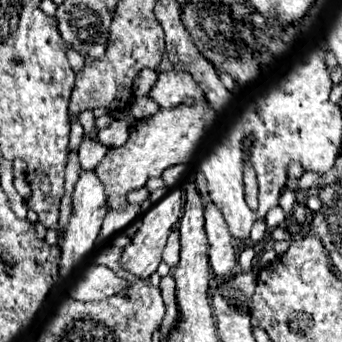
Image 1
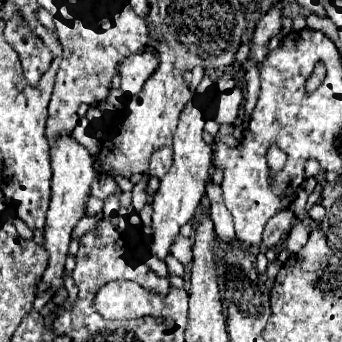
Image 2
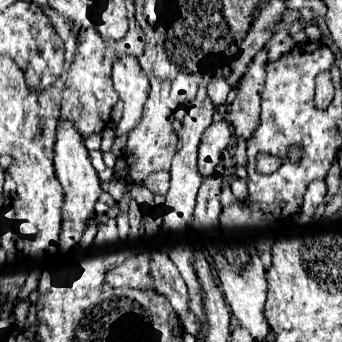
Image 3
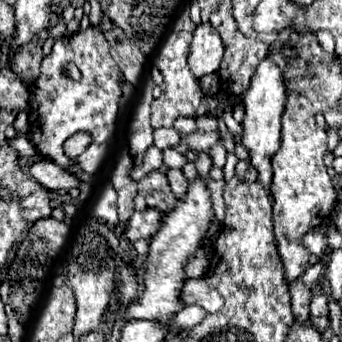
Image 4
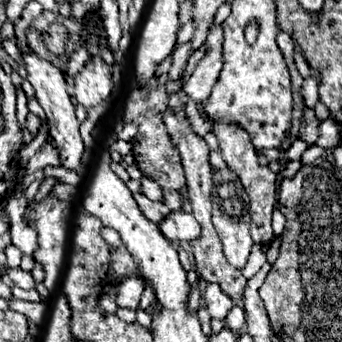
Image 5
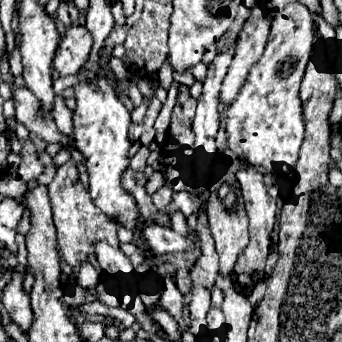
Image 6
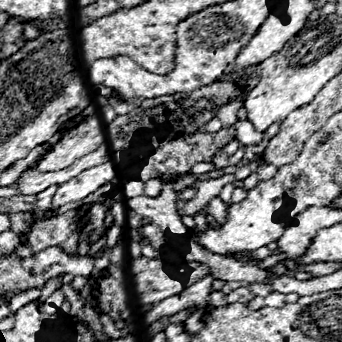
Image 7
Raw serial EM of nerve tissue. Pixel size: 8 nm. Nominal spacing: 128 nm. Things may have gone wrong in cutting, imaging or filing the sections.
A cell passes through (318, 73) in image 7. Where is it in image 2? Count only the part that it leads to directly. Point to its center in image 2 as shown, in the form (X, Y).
(174, 205)

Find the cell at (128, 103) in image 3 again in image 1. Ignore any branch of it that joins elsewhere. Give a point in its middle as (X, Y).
(174, 87)

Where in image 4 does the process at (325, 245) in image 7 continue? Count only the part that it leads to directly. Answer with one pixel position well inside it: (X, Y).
(260, 131)

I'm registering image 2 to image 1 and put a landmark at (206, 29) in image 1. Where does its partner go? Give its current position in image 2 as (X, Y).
(188, 17)

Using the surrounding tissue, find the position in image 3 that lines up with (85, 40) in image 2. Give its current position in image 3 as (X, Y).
(90, 53)

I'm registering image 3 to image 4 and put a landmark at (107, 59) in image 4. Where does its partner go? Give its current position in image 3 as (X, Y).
(252, 72)

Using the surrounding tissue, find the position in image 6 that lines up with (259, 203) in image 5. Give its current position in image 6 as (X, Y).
(262, 225)

